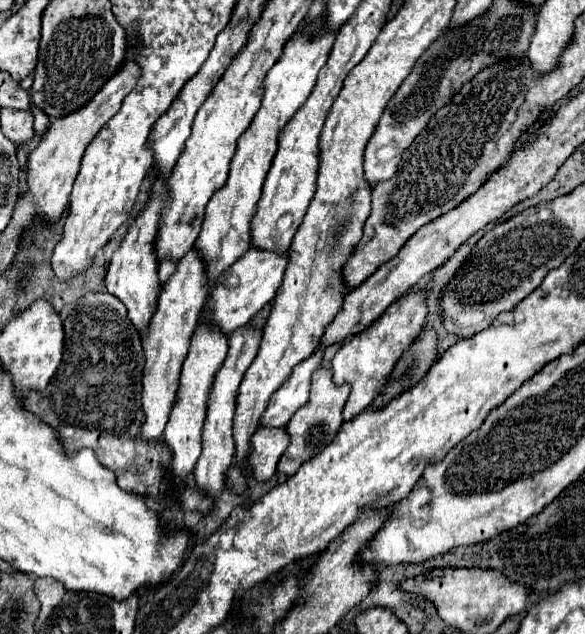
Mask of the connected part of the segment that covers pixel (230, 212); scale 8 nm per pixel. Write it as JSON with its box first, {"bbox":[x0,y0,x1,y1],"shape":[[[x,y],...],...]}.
{"bbox":[194,34,336,300],"shape":[[[294,34],[288,46],[284,48],[278,62],[270,68],[266,80],[264,80],[264,94],[262,94],[262,106],[256,112],[252,124],[248,130],[238,138],[236,154],[230,164],[230,176],[226,184],[214,192],[206,206],[202,232],[196,238],[194,248],[198,250],[204,268],[206,268],[206,280],[208,280],[208,300],[216,288],[218,276],[228,270],[238,258],[244,256],[244,252],[252,246],[252,218],[256,214],[256,206],[262,194],[264,178],[270,170],[272,158],[276,154],[278,146],[278,132],[286,126],[286,122],[296,114],[296,110],[306,102],[310,96],[316,76],[324,62],[328,60],[330,48],[336,40],[336,34],[326,34],[318,38],[306,38],[300,34]]]}

